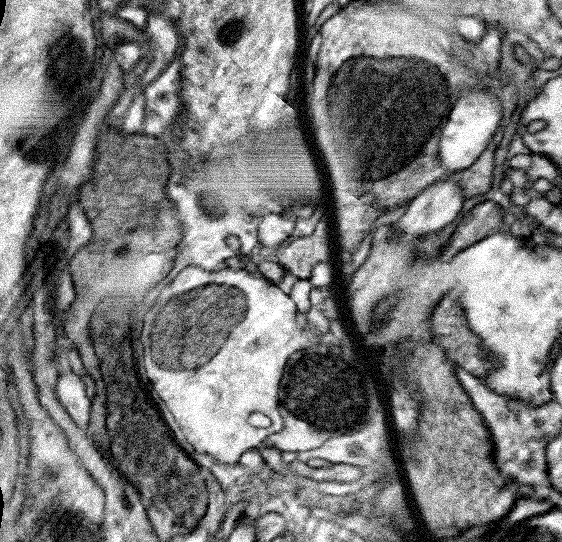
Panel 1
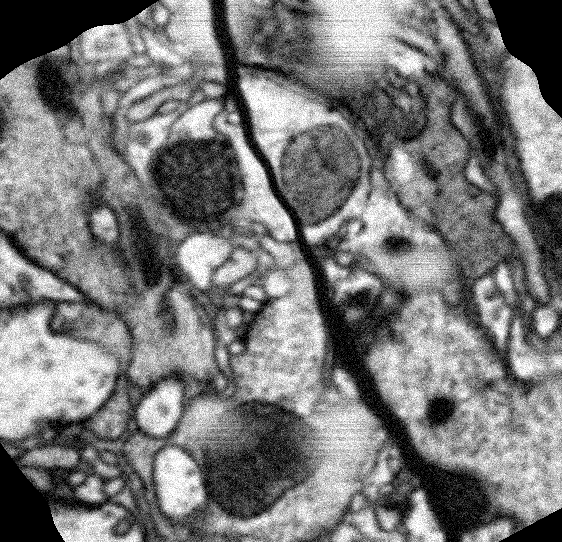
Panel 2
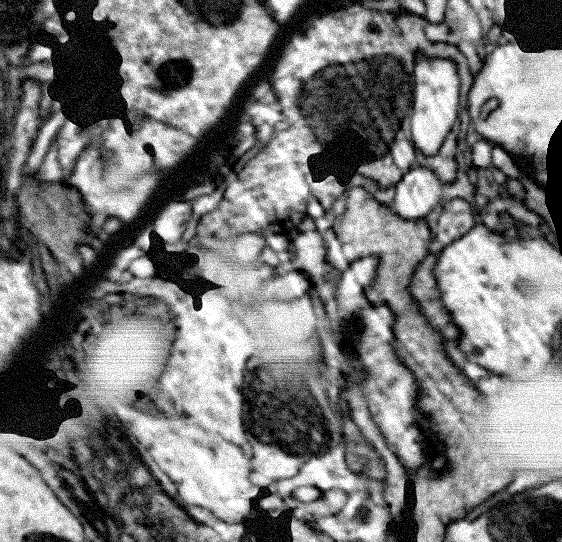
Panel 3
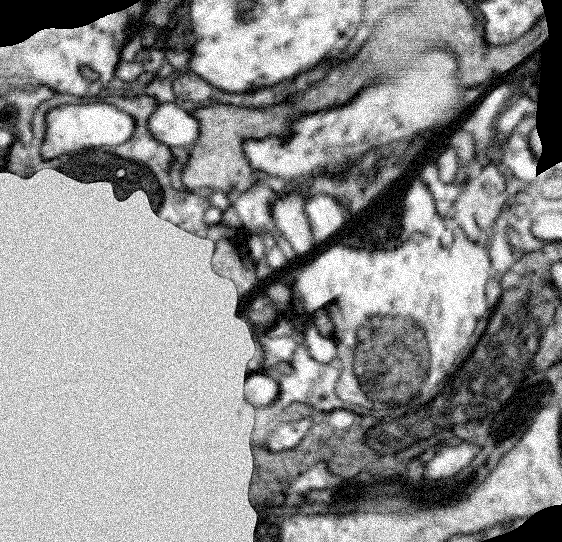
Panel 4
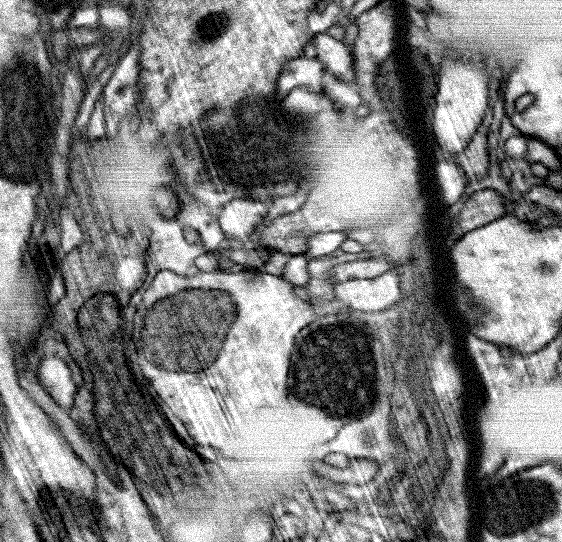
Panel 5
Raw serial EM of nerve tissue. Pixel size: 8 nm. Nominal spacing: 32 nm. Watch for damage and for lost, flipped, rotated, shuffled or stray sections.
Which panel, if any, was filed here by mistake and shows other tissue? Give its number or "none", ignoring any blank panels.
none

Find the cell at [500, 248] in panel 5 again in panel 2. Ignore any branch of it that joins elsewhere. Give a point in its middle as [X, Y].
[35, 380]

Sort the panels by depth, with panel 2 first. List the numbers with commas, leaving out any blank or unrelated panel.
2, 1, 5, 3, 4

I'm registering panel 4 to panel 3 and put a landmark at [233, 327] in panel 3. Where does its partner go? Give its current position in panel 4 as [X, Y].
[321, 267]

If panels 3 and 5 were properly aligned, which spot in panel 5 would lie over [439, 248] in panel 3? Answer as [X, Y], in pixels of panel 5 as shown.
[461, 234]

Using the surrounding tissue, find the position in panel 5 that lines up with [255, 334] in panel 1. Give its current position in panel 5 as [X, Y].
[254, 327]

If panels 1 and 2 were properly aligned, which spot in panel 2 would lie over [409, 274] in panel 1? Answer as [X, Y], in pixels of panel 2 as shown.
[170, 362]

